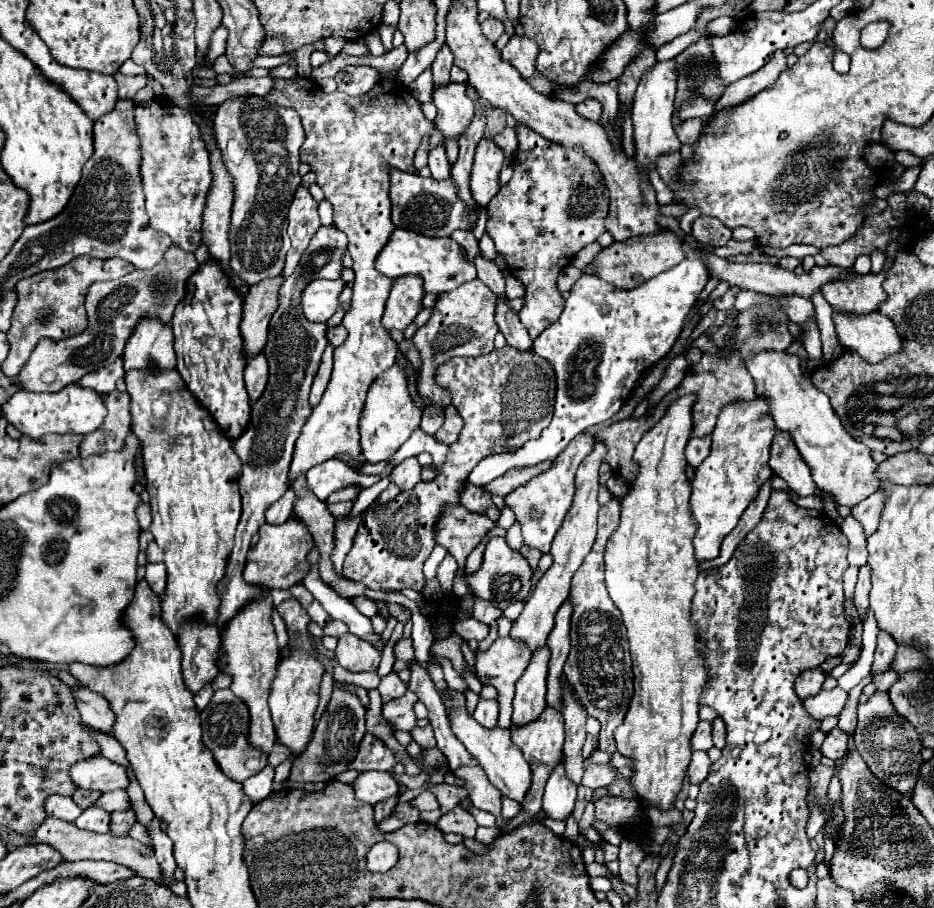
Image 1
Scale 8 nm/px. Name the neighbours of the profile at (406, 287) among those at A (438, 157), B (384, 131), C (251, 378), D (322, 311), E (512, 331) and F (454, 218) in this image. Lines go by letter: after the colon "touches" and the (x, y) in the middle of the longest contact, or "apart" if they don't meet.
A: apart
B: touches (384, 308)
C: apart
D: apart
E: apart
F: apart

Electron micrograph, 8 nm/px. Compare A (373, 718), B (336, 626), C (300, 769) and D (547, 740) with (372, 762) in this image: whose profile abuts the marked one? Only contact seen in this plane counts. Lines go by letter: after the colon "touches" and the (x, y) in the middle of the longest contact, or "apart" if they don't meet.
A: touches (384, 744)
B: apart
C: touches (356, 749)
D: apart

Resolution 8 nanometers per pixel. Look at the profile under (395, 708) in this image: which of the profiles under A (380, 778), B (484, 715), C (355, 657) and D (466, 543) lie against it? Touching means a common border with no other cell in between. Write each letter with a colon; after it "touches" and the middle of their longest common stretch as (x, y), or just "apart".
A: apart
B: apart
C: apart
D: apart

